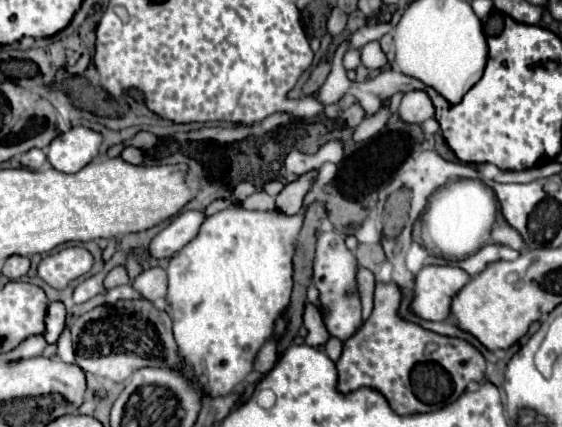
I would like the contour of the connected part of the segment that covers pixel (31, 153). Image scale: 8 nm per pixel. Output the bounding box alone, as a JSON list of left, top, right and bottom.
[20,148,46,170]

